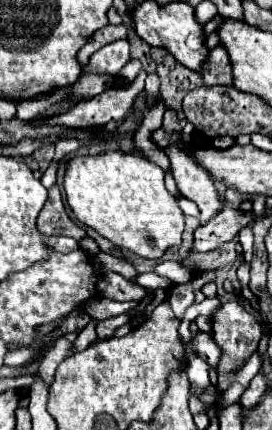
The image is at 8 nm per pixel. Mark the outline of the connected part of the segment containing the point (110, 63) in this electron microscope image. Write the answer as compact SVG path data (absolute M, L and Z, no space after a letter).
M115 40L97 50L89 58L89 62L85 64L85 72L95 70L95 74L115 76L129 60L131 60L131 44L127 40Z

